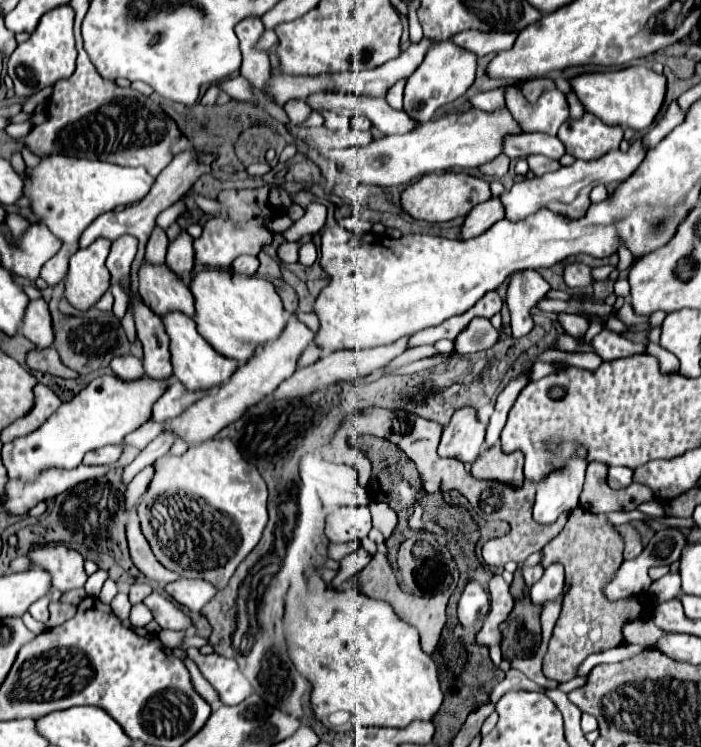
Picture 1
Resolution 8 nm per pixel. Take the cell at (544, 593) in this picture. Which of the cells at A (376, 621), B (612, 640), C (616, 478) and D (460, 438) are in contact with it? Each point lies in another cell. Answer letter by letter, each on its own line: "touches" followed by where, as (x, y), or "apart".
A: apart
B: touches (561, 565)
C: apart
D: apart

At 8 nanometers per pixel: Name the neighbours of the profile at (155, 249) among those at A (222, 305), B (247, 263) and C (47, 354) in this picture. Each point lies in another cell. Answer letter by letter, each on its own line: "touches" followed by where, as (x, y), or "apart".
A: apart
B: apart
C: apart

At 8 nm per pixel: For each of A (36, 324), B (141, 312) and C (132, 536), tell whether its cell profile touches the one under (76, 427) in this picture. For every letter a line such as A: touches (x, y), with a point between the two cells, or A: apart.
A: apart
B: touches (156, 378)
C: apart

